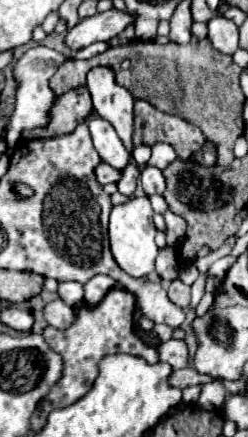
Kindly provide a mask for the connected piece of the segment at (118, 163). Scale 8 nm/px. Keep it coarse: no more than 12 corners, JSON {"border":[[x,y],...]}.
{"border":[[98,113],[88,117],[100,159],[118,171],[128,165],[114,127]]}

